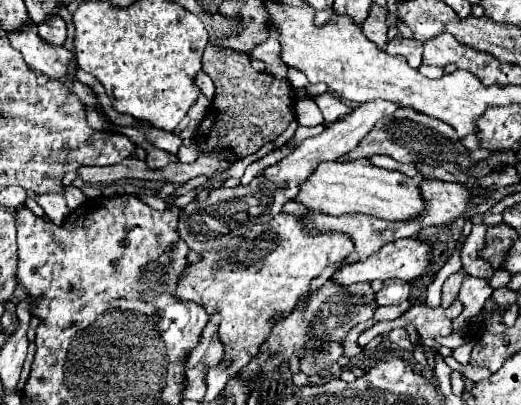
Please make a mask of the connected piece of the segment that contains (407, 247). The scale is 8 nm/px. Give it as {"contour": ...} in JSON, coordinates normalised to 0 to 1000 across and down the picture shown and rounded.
{"contour":[[[774,588],[774,593],[739,602],[724,627],[712,627],[708,637],[701,637],[693,647],[658,657],[635,686],[655,706],[670,706],[678,696],[716,696],[716,691],[750,691],[750,686],[789,696],[827,657],[827,637],[831,637],[831,612],[820,598],[808,598],[800,588]]]}

